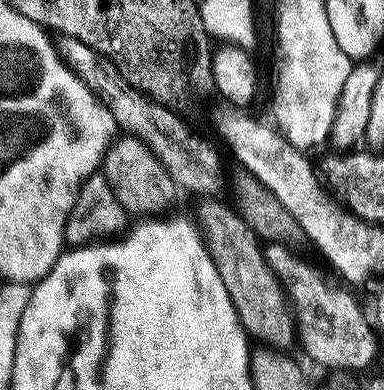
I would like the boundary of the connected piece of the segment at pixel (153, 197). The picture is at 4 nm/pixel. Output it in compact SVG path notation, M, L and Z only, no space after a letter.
M117 135L111 146L104 152L102 175L106 178L106 182L110 182L110 188L117 195L118 202L122 202L124 211L136 218L143 217L145 214L163 213L165 211L163 208L178 194L174 178L170 178L158 154L141 136Z

